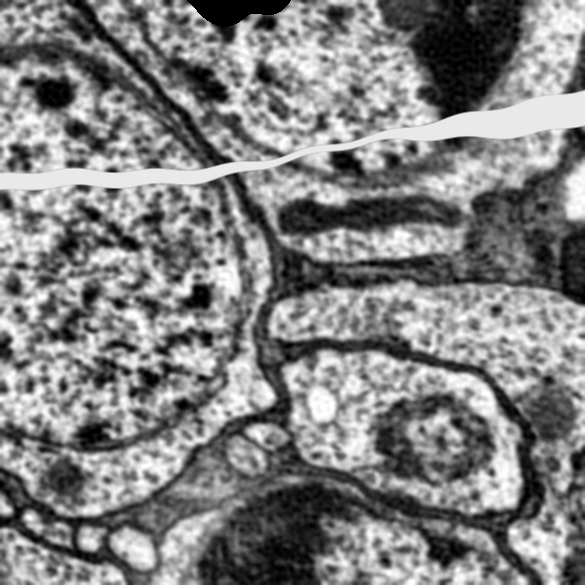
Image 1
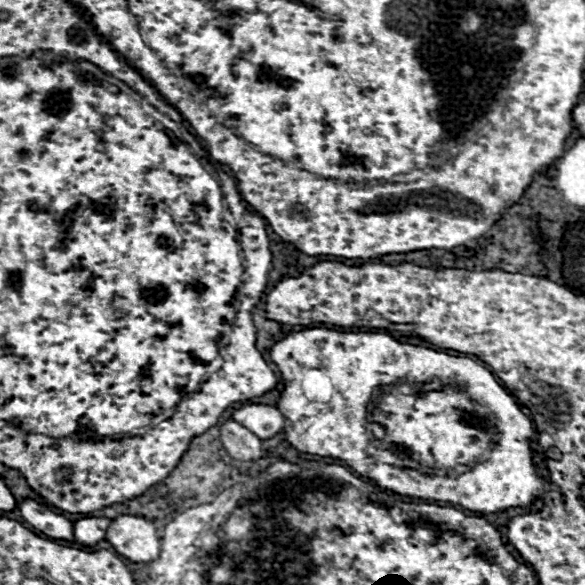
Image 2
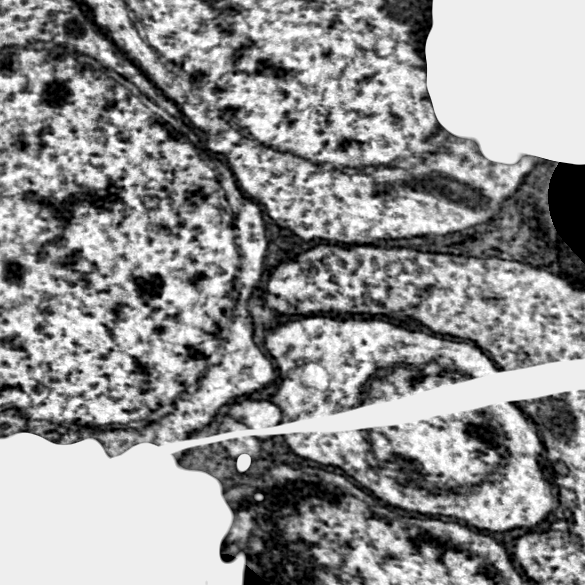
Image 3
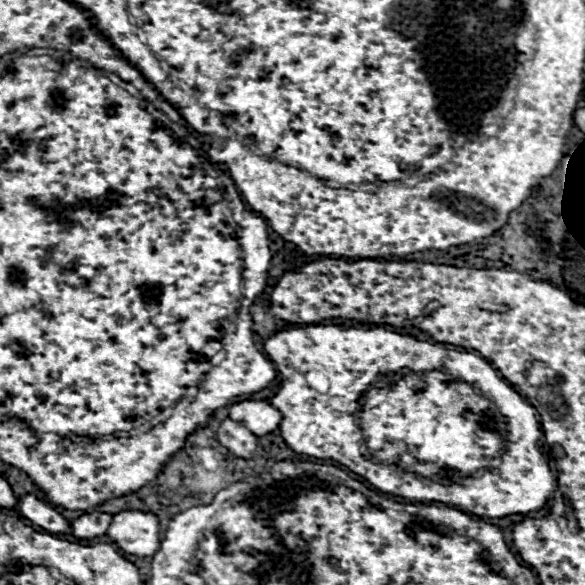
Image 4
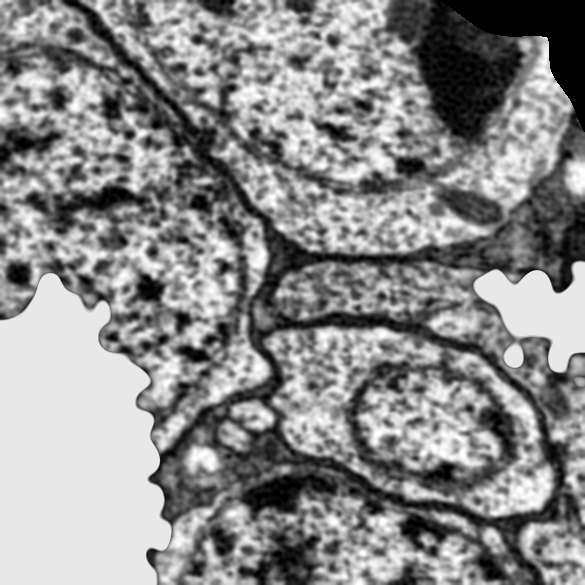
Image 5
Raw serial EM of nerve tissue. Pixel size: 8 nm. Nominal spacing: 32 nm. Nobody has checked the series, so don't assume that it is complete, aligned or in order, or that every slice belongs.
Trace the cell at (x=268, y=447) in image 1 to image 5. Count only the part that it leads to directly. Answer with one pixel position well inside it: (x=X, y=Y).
(x=256, y=416)

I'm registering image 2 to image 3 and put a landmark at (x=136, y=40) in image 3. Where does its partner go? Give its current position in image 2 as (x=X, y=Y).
(x=137, y=44)

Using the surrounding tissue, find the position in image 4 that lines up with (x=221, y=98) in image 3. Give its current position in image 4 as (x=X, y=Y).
(x=223, y=103)

